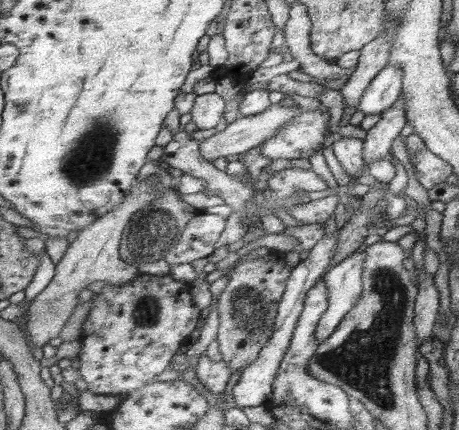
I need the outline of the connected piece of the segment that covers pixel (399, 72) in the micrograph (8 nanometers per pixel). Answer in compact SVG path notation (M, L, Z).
M394 64L386 66L362 96L358 109L366 115L381 115L398 101L403 93L403 69Z

